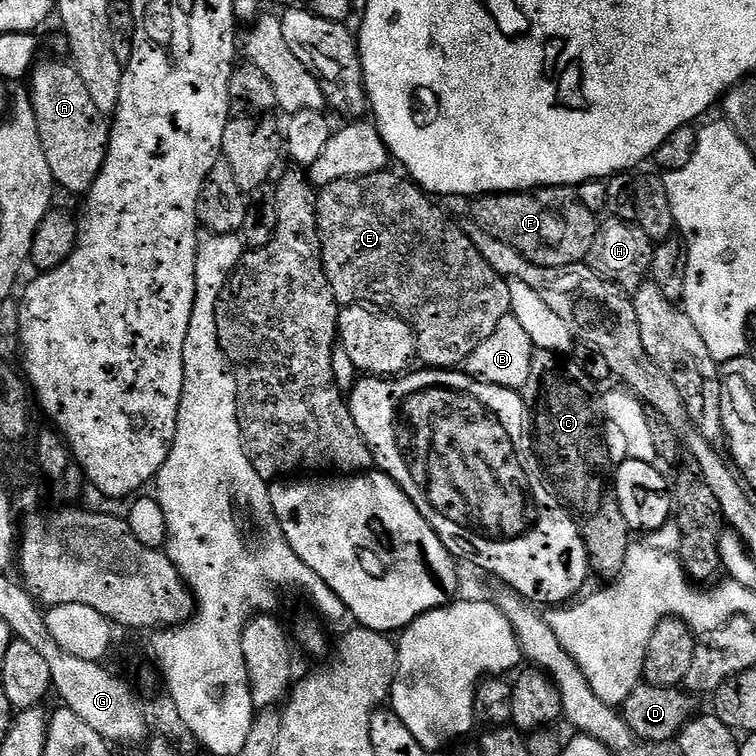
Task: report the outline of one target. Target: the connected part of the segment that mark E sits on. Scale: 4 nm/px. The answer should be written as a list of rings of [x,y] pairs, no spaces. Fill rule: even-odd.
[[[385,170],[378,174],[370,174],[353,180],[330,182],[330,186],[319,189],[316,197],[316,217],[320,231],[320,260],[324,263],[324,273],[330,282],[330,290],[334,290],[337,304],[341,306],[367,304],[373,308],[390,312],[393,316],[402,317],[416,335],[416,354],[419,363],[422,362],[421,365],[430,368],[452,370],[467,362],[470,354],[474,354],[474,350],[478,350],[478,346],[482,346],[482,342],[486,342],[486,338],[490,338],[490,334],[494,334],[494,330],[498,330],[498,322],[502,322],[502,318],[506,318],[511,313],[509,281],[497,274],[494,266],[490,266],[490,262],[486,262],[486,258],[482,258],[482,254],[478,254],[471,235],[467,231],[463,232],[436,205],[439,203],[431,195],[421,191],[411,179],[405,178],[403,175],[400,176],[395,176],[392,170]]]

